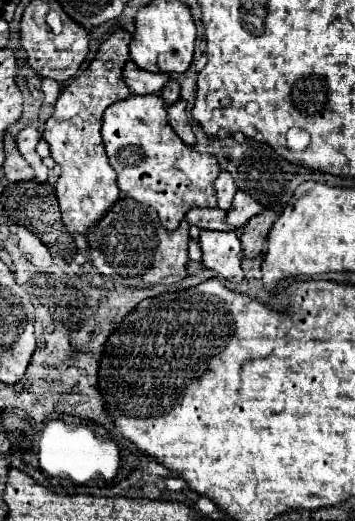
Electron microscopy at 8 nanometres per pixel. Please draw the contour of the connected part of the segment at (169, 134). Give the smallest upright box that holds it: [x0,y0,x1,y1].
[102,95,220,231]

